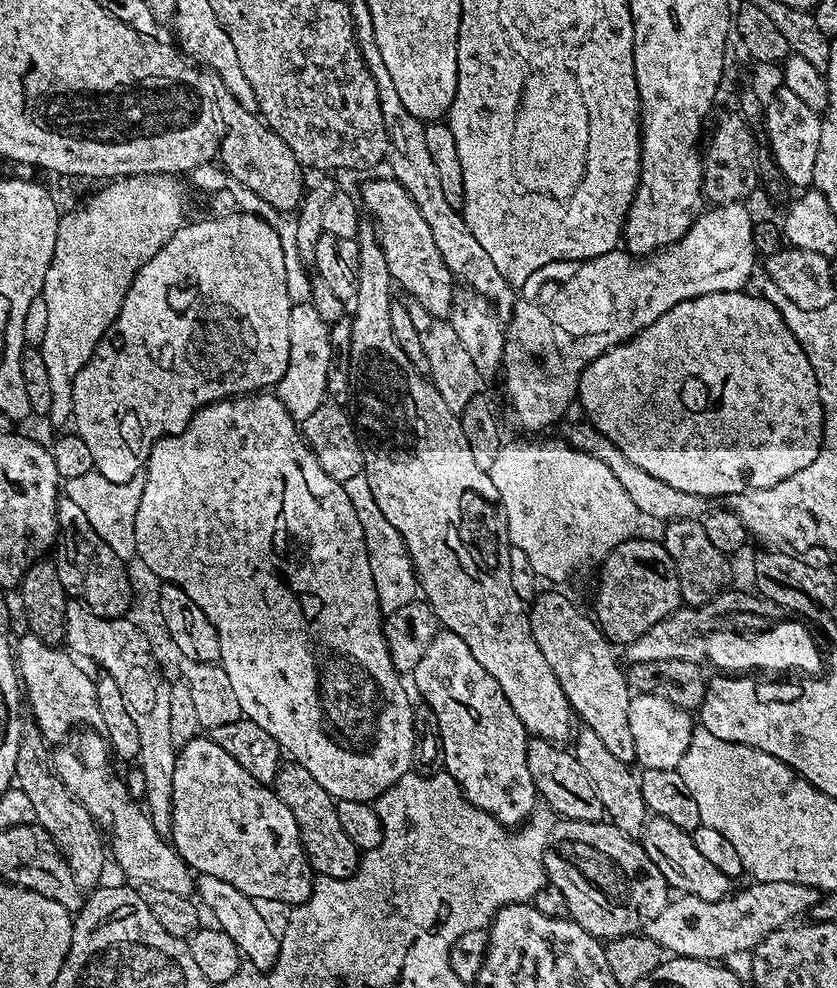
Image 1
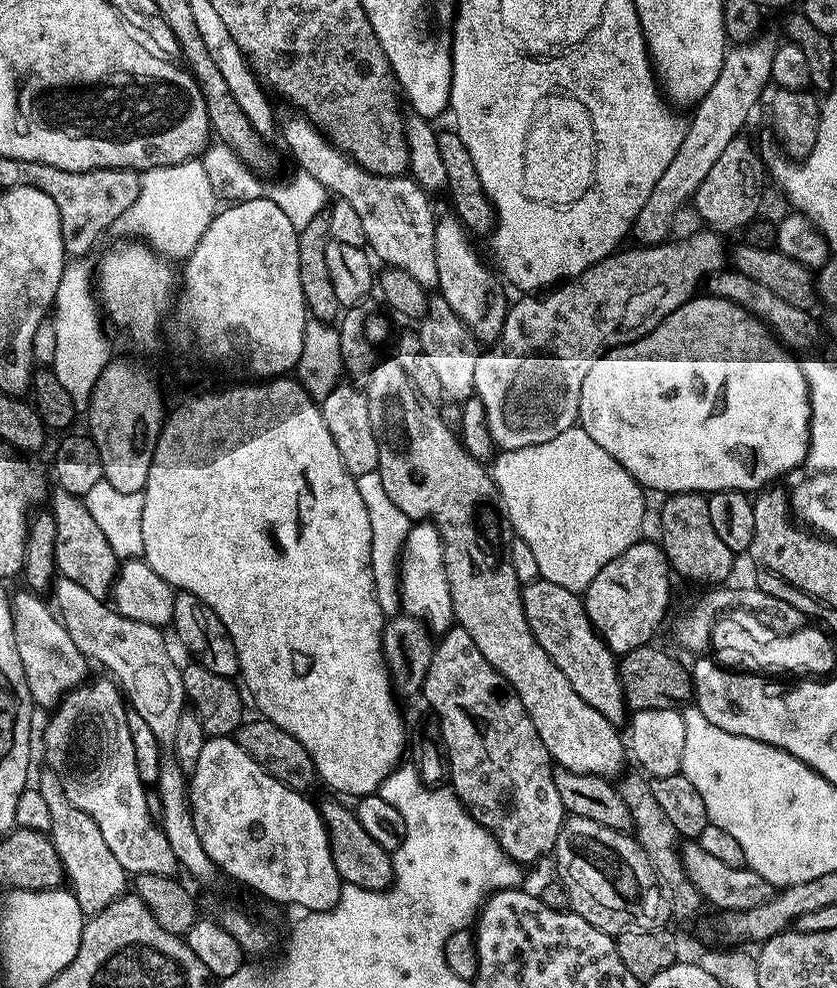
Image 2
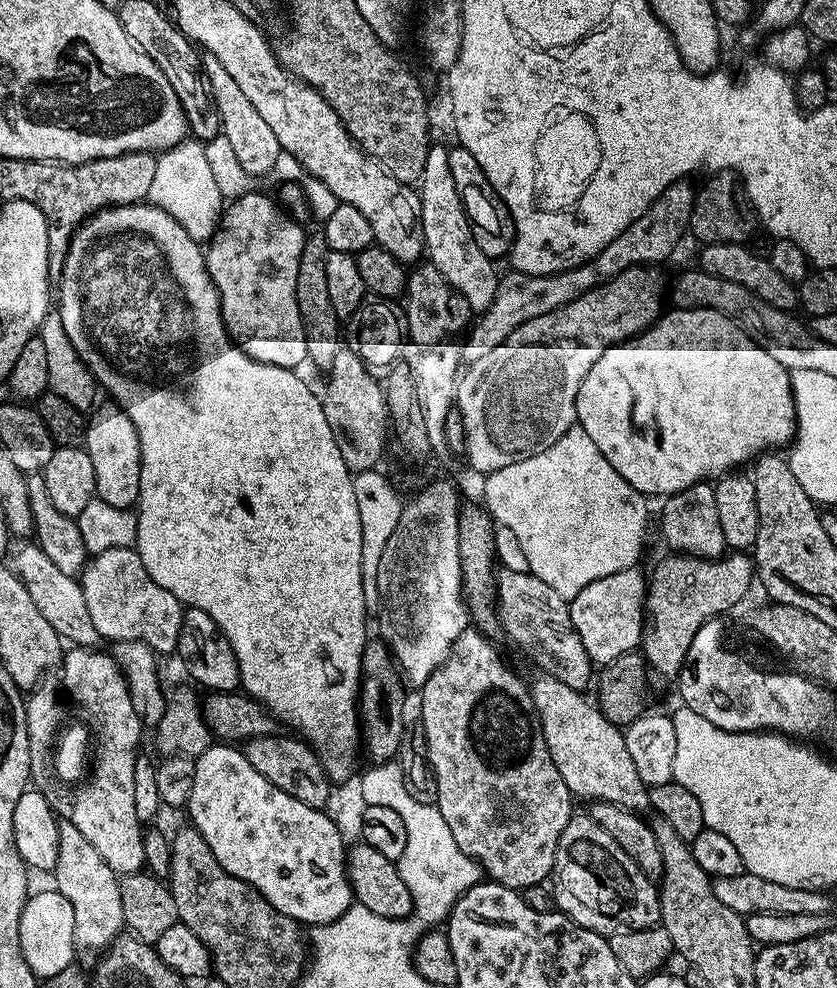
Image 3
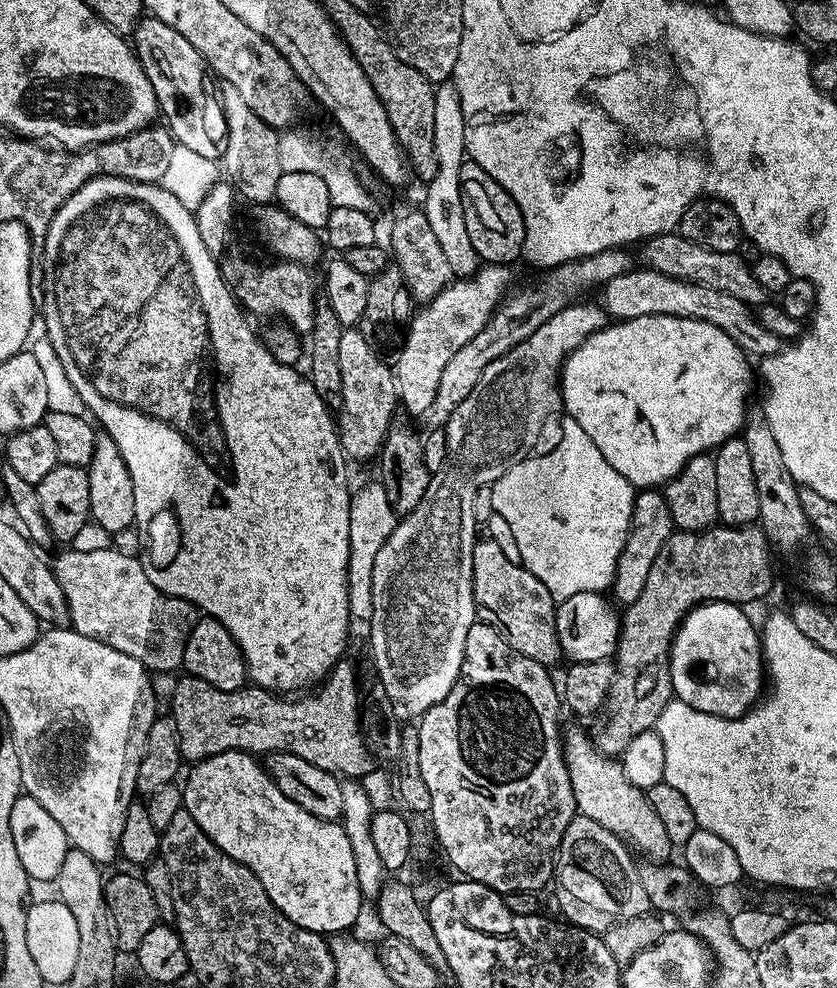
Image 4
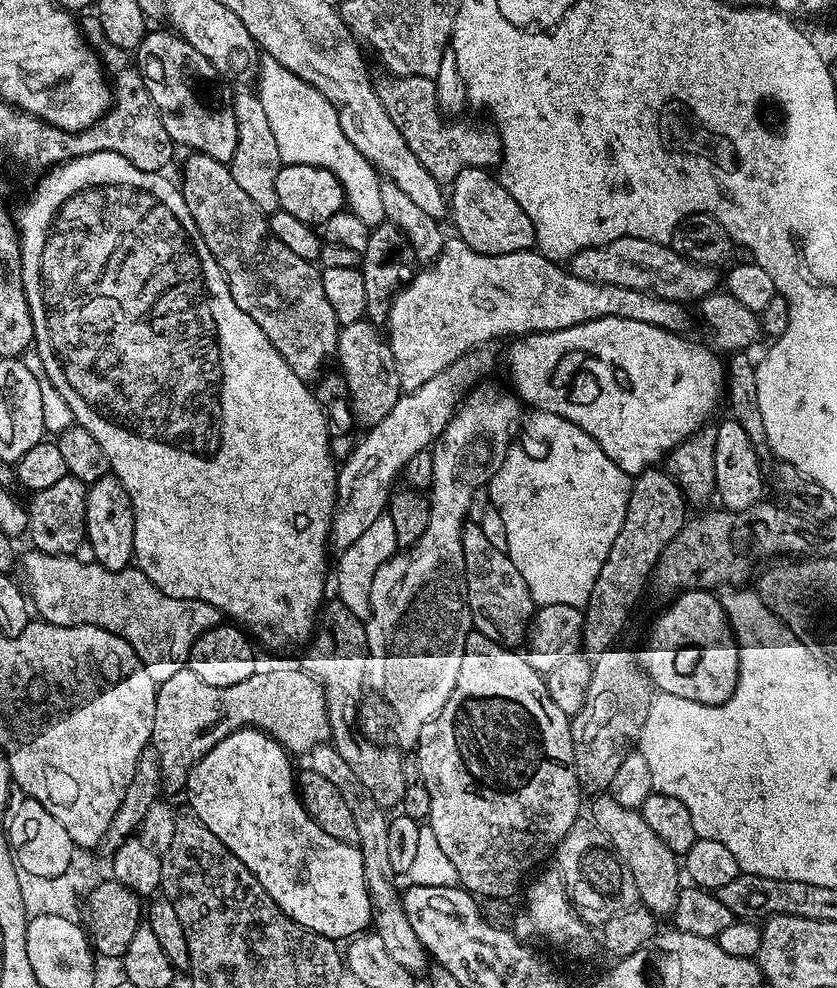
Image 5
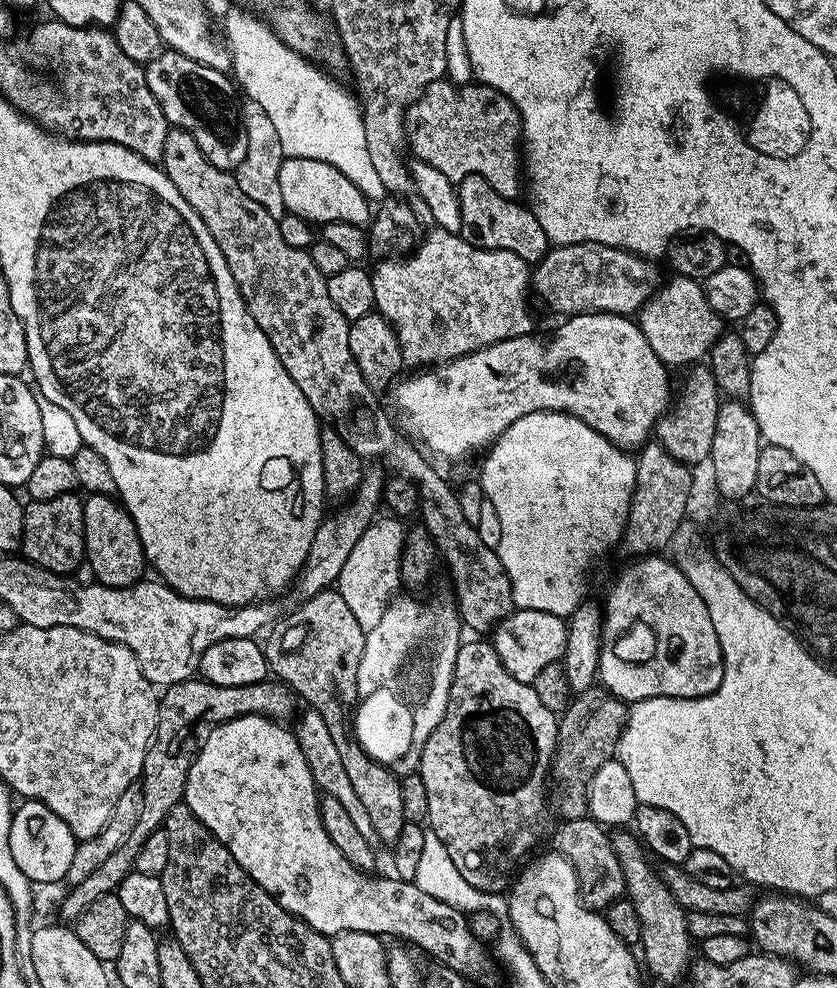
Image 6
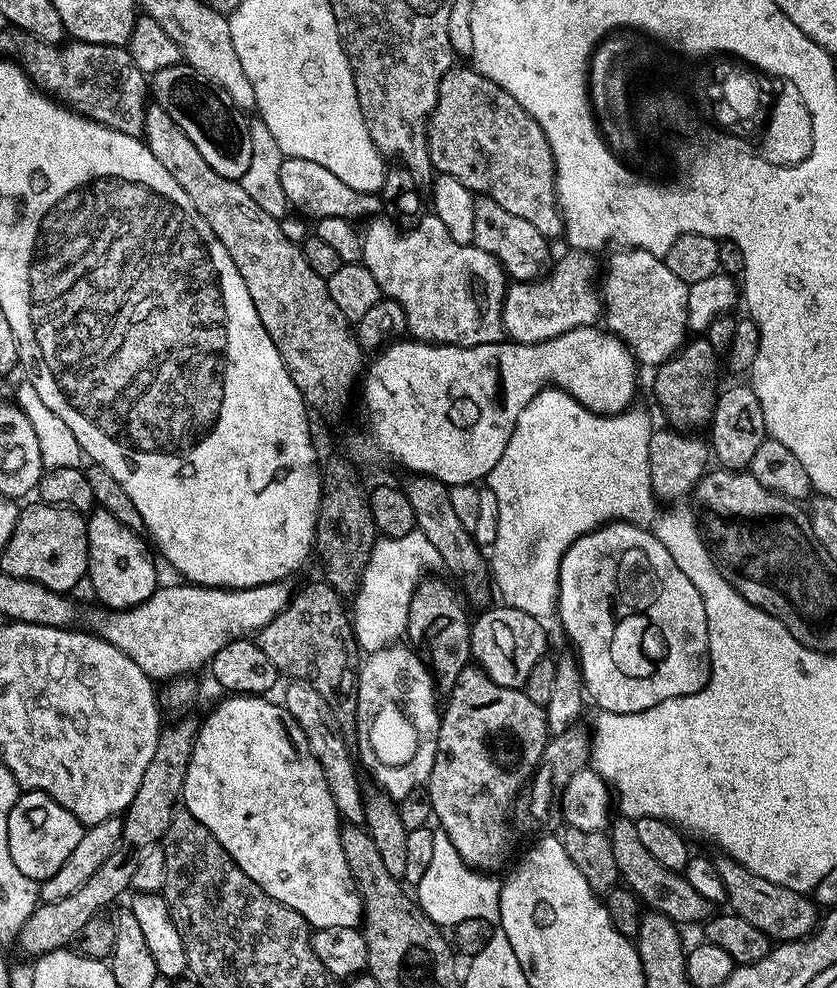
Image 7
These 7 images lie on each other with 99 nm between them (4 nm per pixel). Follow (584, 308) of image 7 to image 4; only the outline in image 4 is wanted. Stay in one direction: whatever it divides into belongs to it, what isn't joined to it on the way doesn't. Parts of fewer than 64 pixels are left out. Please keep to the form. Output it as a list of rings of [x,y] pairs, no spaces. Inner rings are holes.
[[[666,232],[663,236],[654,236],[643,241],[640,252],[643,267],[666,274],[670,278],[689,280],[702,286],[710,286],[710,290],[722,290],[722,294],[730,294],[743,304],[759,306],[769,299],[770,294],[752,277],[752,265],[747,264],[736,252],[719,252],[706,250],[706,246],[698,246],[676,232]]]

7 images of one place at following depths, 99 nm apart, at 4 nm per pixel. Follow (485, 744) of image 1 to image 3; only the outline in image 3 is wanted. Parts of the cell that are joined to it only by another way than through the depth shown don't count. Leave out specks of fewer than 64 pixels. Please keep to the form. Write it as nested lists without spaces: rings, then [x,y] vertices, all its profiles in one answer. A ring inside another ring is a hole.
[[[469,626],[465,628],[462,634],[458,634],[458,638],[454,642],[450,654],[442,662],[442,666],[438,666],[438,670],[434,670],[434,674],[424,683],[424,687],[419,689],[420,714],[418,714],[418,720],[425,726],[427,762],[436,777],[437,800],[435,805],[440,809],[442,818],[446,818],[446,826],[450,826],[454,840],[458,842],[458,846],[471,860],[480,865],[483,875],[489,881],[507,888],[523,890],[535,884],[543,884],[553,875],[556,867],[556,847],[560,841],[560,835],[562,830],[566,830],[566,826],[571,822],[574,815],[574,809],[572,809],[574,797],[566,786],[566,782],[562,782],[562,774],[558,774],[558,766],[554,766],[554,758],[550,758],[550,750],[546,746],[546,738],[542,734],[542,726],[532,701],[529,685],[523,684],[504,665],[499,650],[488,640],[491,639],[475,626]]]

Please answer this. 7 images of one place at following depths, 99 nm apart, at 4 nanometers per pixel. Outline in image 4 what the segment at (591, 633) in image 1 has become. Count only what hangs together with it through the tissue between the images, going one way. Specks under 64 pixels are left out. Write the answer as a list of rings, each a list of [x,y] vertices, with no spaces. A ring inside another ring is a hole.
[[[490,538],[477,539],[474,546],[474,602],[478,609],[478,616],[483,623],[491,624],[500,632],[500,636],[512,648],[513,652],[522,654],[526,658],[534,658],[534,662],[545,666],[553,666],[562,660],[558,634],[556,633],[556,606],[551,590],[543,584],[523,564],[510,562],[502,550],[498,550],[498,542]]]

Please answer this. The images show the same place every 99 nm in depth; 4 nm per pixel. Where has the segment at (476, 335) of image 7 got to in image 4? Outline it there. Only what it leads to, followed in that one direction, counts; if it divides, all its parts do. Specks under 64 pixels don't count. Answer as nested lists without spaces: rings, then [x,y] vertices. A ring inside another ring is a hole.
[[[503,264],[481,266],[467,278],[453,279],[448,287],[427,301],[424,308],[413,315],[403,337],[404,345],[394,359],[396,374],[396,390],[399,403],[412,416],[423,417],[434,402],[434,394],[438,394],[438,382],[442,378],[442,370],[446,370],[446,362],[486,326],[486,322],[496,312],[506,293],[509,291],[509,269]],[[640,266],[618,278],[612,278],[599,289],[598,296],[600,296],[599,307],[617,321],[633,320],[643,316],[694,318],[702,322],[710,322],[718,326],[718,330],[730,334],[730,338],[734,338],[736,345],[749,357],[767,358],[782,348],[780,337],[770,334],[770,330],[766,330],[760,324],[757,313],[738,298],[730,294],[722,294],[722,290],[710,290],[710,286],[670,278],[666,274],[654,271],[653,268]]]

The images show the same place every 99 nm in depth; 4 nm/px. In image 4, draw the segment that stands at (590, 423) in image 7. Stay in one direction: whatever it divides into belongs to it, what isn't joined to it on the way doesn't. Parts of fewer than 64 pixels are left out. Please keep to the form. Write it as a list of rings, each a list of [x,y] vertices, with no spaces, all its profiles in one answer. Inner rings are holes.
[[[565,419],[562,424],[562,435],[555,441],[555,444],[556,449],[553,452],[548,452],[545,456],[536,454],[520,464],[516,464],[510,470],[506,470],[506,474],[502,474],[502,478],[498,478],[495,484],[491,485],[492,511],[495,515],[506,518],[510,531],[514,533],[514,542],[518,542],[520,563],[532,571],[534,578],[538,578],[551,590],[553,597],[563,598],[583,592],[607,593],[613,587],[615,570],[625,542],[626,502],[624,506],[624,495],[630,492],[630,485],[626,478],[622,478],[622,474],[618,474],[618,470],[614,470],[614,466],[610,466],[610,462],[606,462],[606,458],[602,458],[602,450],[598,450],[598,446],[594,446],[594,442],[590,442],[586,430],[582,430],[582,426],[578,426],[578,422]]]

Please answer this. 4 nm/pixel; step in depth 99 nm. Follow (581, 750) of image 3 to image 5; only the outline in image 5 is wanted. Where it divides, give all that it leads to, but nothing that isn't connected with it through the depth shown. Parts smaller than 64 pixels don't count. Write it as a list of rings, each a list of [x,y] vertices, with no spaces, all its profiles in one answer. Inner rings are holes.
[[[604,798],[593,799],[596,801],[592,804],[590,819],[593,824],[598,826],[598,830],[602,830],[602,834],[606,834],[610,846],[616,852],[616,857],[623,862],[626,870],[630,870],[630,878],[634,878],[634,886],[640,895],[639,903],[650,909],[652,915],[657,918],[671,917],[682,887],[682,864],[677,853],[672,852],[670,846],[666,846],[666,842],[662,842],[662,838],[658,838],[658,834],[654,834],[654,830],[650,830],[650,826],[646,826],[646,818],[642,818],[640,811],[622,806],[611,798],[600,799]]]

